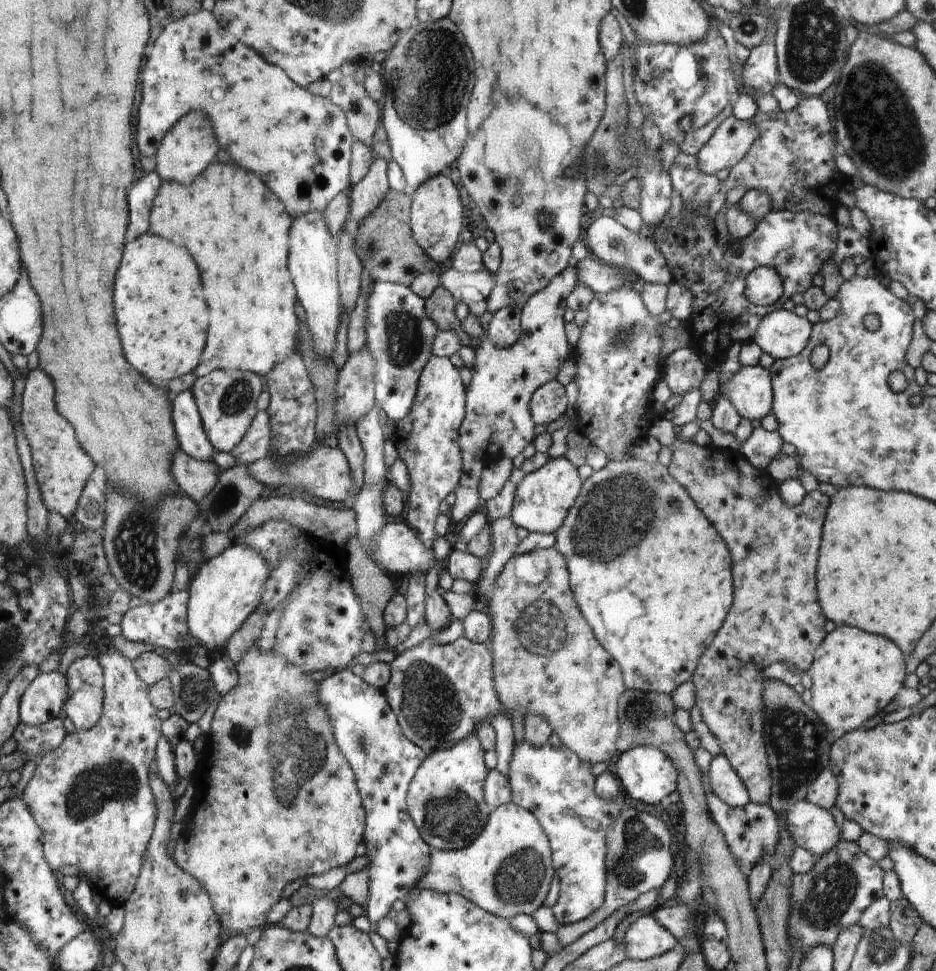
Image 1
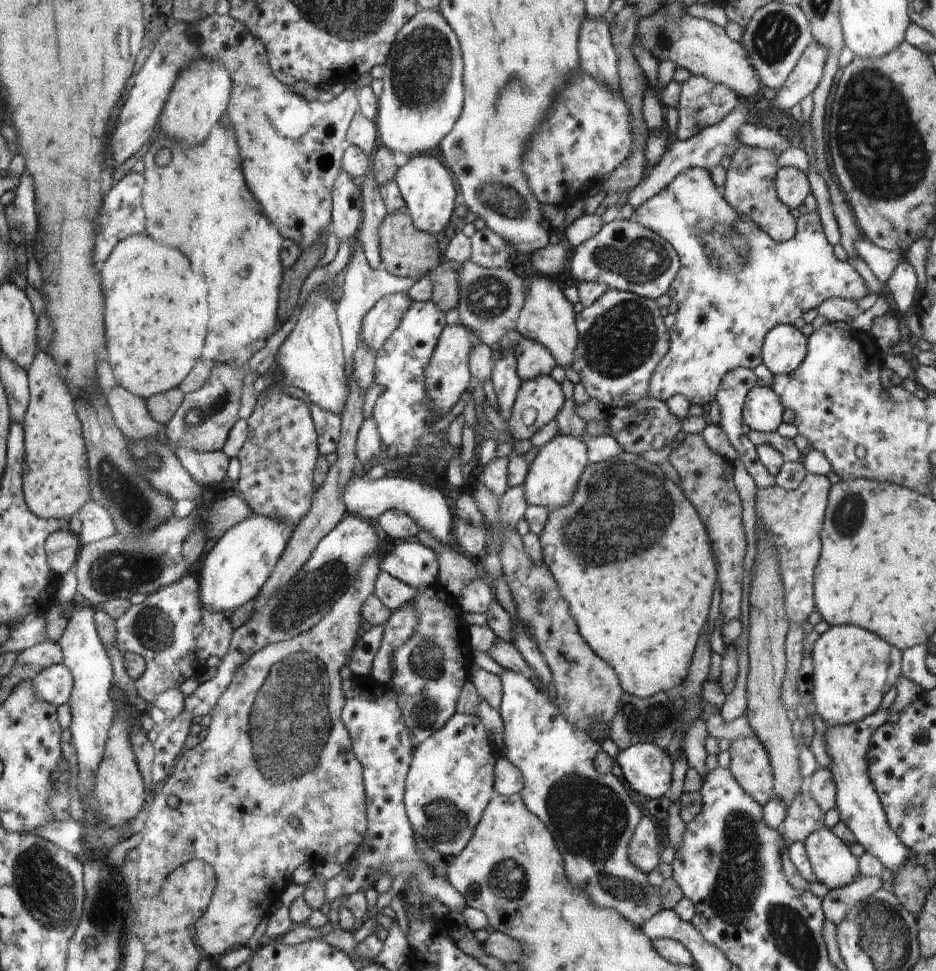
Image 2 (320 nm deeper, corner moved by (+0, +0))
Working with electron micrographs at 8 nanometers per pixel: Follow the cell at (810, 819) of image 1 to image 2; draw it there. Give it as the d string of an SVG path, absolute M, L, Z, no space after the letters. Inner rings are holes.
M828 827L810 834L803 844L814 876L826 888L848 887L860 878L859 860Z

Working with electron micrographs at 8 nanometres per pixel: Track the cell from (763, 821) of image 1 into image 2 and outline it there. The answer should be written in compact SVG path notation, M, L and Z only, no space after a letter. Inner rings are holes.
M698 716L687 726L683 738L683 750L687 756L688 764L697 770L702 778L707 774L705 762L708 754L705 749L705 742L709 736L706 722Z

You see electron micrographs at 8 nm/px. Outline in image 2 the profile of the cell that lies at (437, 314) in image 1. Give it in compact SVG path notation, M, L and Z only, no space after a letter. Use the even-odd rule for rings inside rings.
M444 260L442 264L429 272L427 277L433 286L432 302L444 312L459 304L459 269L461 264Z

